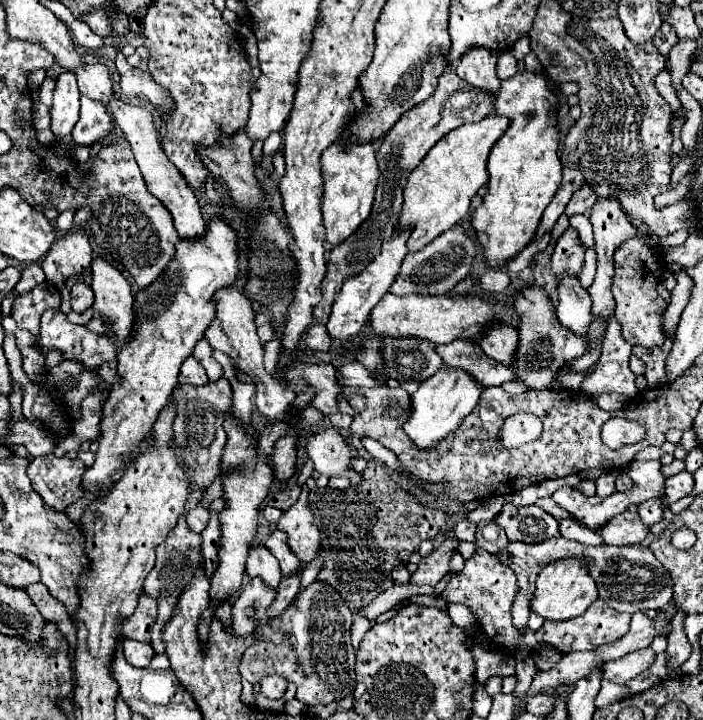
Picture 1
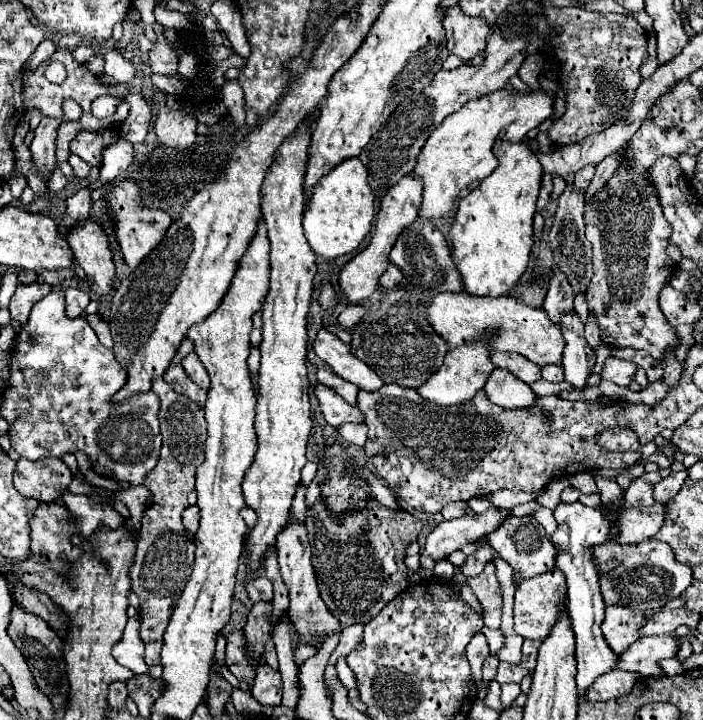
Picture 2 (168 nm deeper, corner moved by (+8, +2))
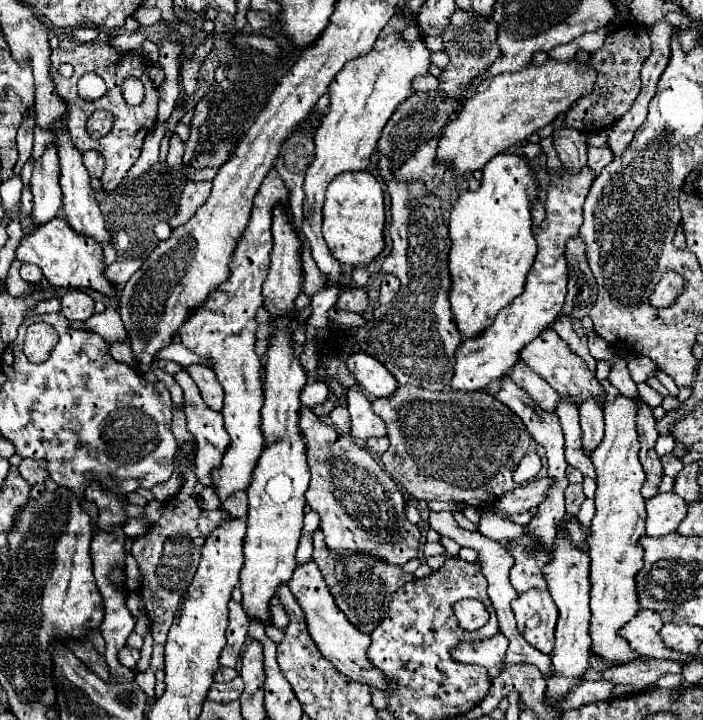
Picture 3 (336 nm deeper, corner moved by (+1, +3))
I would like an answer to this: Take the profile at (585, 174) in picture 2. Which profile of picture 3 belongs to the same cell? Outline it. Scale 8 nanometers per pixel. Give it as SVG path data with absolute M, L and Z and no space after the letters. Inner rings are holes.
M587 146L587 156L589 156L589 166L595 170L595 174L599 174L603 170L603 166L613 160L609 146L601 146L601 148Z

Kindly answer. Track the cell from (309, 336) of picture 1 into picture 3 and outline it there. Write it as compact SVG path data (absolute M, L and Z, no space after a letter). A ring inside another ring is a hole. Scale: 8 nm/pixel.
M359 352L349 356L347 366L351 374L357 378L357 382L375 398L389 396L399 388L399 384L395 382L395 376L391 376L387 368L381 362L375 362L375 358L371 358L369 354Z

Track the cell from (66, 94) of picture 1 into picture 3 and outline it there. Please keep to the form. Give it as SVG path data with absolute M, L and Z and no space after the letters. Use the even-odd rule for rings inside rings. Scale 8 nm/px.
M47 146L41 160L33 166L31 178L33 192L33 226L41 226L55 218L61 210L61 186L59 186L59 156L55 146Z

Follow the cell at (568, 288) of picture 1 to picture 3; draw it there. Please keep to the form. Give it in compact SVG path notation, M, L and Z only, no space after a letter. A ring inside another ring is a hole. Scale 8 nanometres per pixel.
M587 398L579 406L581 430L583 430L583 452L591 456L591 452L603 440L603 406L595 398Z

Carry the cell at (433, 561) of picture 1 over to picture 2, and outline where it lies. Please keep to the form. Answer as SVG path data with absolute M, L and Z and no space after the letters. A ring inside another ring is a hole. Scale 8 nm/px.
M488 509L484 515L460 517L452 521L442 521L428 537L422 555L432 559L446 559L452 551L462 549L462 545L478 541L482 535L492 533L508 515L508 511Z

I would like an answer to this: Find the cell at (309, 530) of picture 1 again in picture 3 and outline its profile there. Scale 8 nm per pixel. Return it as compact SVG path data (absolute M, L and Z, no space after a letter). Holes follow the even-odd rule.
M311 560L305 566L297 566L293 572L293 578L289 582L291 592L295 594L299 606L303 608L305 616L307 616L307 628L311 638L315 640L319 652L345 676L349 676L355 682L361 682L365 686L373 686L379 688L383 692L387 692L387 686L391 686L391 678L387 678L385 674L379 674L379 670L375 670L375 666L371 666L369 658L367 658L367 648L371 644L371 638L363 632L359 632L347 618L345 614L337 608L331 592L325 586L323 574L319 572L317 564Z

